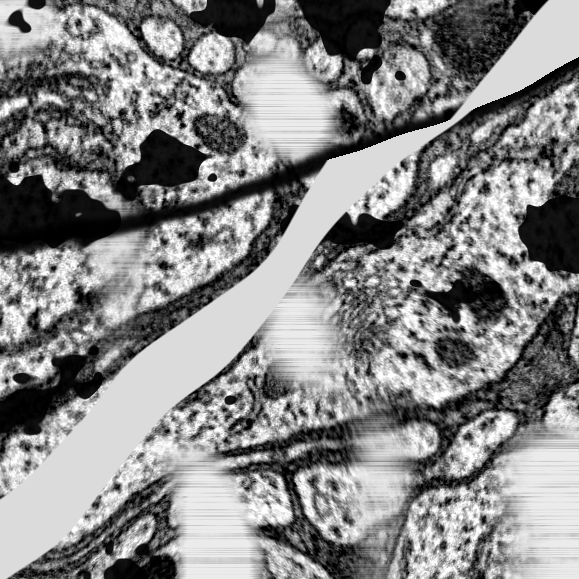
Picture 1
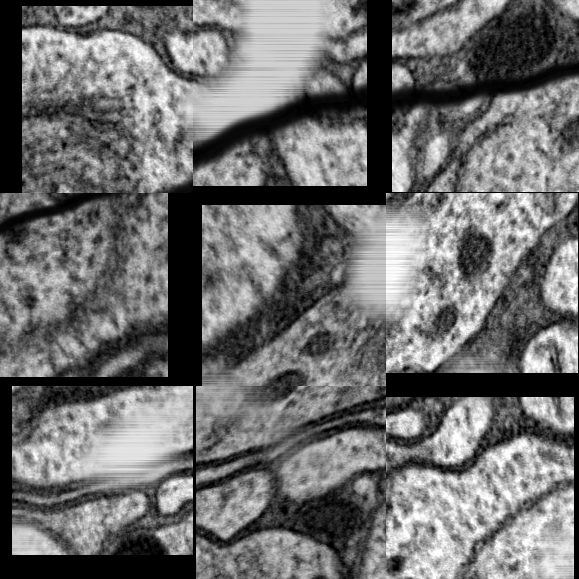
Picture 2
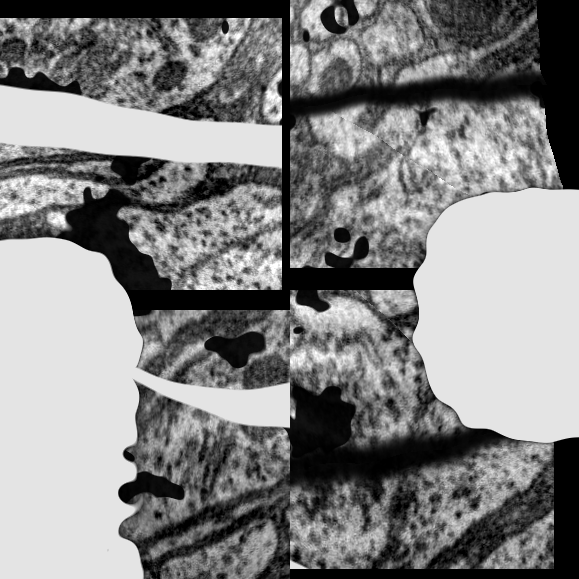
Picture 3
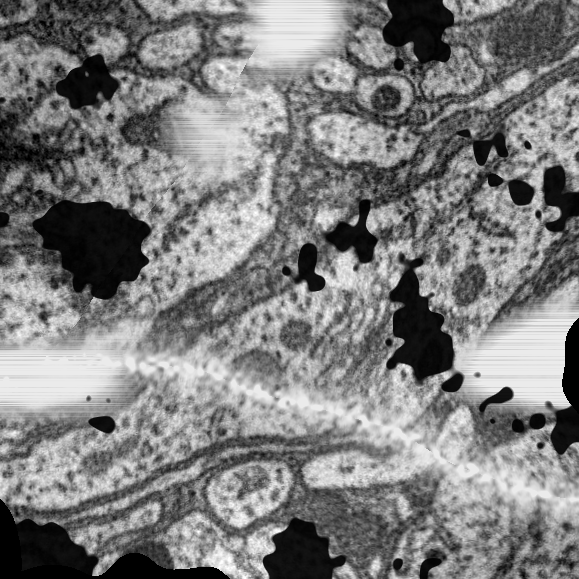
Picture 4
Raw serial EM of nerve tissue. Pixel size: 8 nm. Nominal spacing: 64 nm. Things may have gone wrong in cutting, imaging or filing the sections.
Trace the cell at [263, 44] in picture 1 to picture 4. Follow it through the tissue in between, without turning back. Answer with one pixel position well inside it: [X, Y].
[246, 36]

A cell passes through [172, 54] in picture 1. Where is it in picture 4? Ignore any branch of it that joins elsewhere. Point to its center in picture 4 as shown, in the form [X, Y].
[106, 46]

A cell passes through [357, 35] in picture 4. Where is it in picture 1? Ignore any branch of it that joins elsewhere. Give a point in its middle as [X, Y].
[322, 59]

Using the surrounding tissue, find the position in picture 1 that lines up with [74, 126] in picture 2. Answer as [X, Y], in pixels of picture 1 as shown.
[54, 106]

